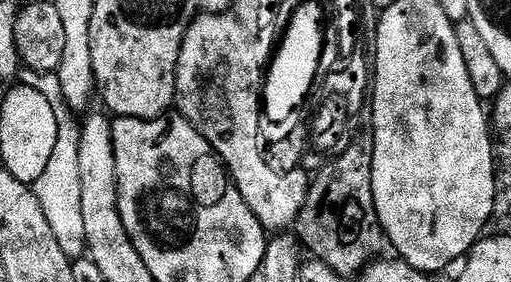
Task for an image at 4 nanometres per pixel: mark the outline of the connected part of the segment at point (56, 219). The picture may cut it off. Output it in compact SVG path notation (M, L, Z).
M22 68L19 73L20 84L35 87L39 95L47 95L47 103L55 110L55 119L59 123L59 139L55 151L51 155L51 163L47 163L47 171L43 171L39 182L39 196L43 215L49 217L51 231L55 231L55 239L59 239L59 247L71 259L86 256L87 230L83 227L83 183L79 179L79 143L81 127L79 117L64 98L63 88L57 73L40 73L34 69Z

